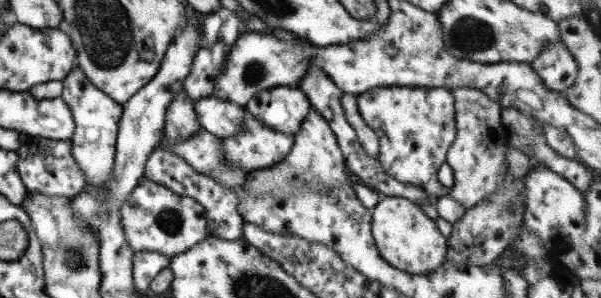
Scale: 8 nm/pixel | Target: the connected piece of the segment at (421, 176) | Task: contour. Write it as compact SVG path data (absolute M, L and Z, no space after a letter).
M377 87L359 94L357 106L363 121L379 137L377 156L385 172L397 181L441 196L445 186L437 179L437 172L446 162L448 150L457 136L455 96L452 91L445 90L445 87Z

